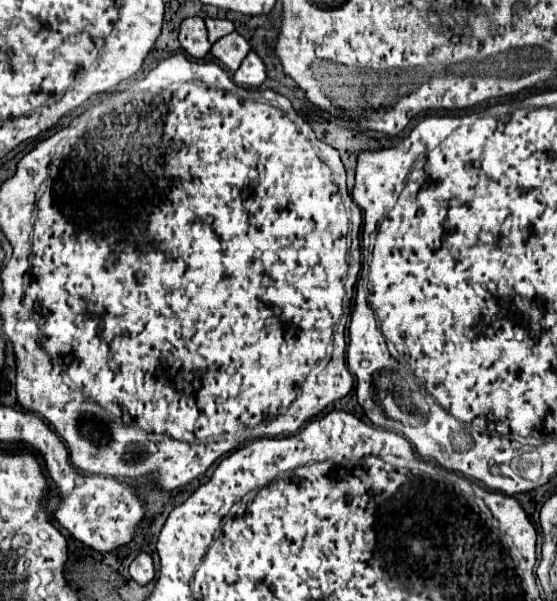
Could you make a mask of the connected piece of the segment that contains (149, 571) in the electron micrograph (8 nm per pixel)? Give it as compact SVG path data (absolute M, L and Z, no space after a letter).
M139 553L135 557L135 561L131 563L131 577L139 583L139 585L147 585L155 579L155 567L153 567L153 559L147 553Z

